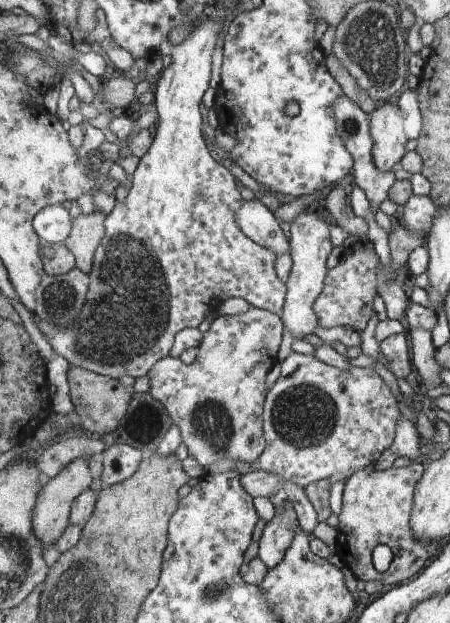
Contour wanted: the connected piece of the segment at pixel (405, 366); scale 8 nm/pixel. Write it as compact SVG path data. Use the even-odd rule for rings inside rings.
M393 334L381 343L381 353L390 364L392 375L398 378L410 376L412 367L411 338L406 334Z

